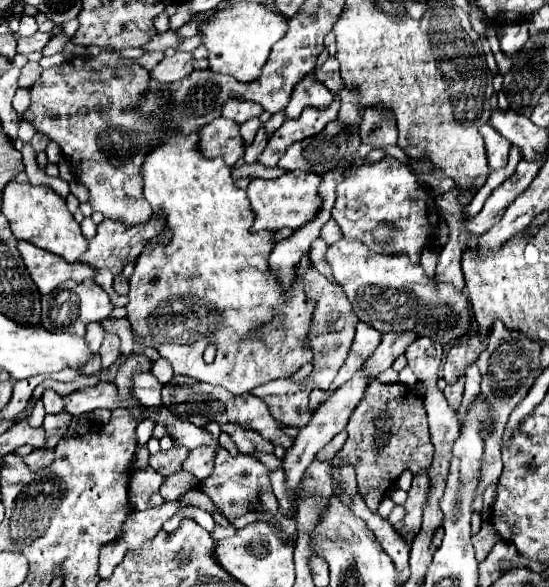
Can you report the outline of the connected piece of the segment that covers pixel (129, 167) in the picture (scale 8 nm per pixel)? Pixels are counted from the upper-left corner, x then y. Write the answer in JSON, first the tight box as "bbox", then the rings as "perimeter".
{"bbox":[22,48,152,226],"perimeter":[[[102,48],[96,58],[72,58],[60,66],[48,68],[30,88],[32,102],[30,108],[22,114],[24,120],[30,120],[34,128],[46,134],[50,140],[58,142],[64,156],[72,162],[76,174],[90,190],[88,204],[92,210],[102,212],[108,220],[120,220],[126,226],[136,226],[148,222],[152,208],[144,202],[142,182],[140,182],[140,162],[144,160],[146,146],[152,142],[152,126],[136,118],[136,98],[148,90],[148,72],[138,64],[138,60],[124,58],[112,48]]]}

